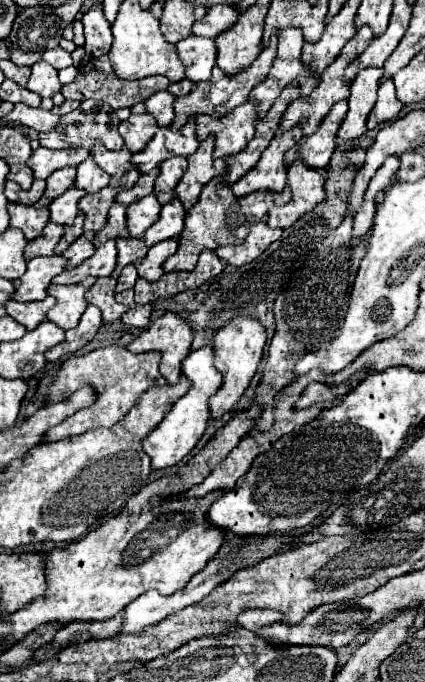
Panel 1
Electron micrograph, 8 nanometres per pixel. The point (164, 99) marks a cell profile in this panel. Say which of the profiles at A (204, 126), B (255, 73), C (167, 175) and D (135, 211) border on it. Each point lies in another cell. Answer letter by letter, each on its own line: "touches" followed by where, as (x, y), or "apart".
A: apart
B: touches (174, 111)
C: apart
D: apart

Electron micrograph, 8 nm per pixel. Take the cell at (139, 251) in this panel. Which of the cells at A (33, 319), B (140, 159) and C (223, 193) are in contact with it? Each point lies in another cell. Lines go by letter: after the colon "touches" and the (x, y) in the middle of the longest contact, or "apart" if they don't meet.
A: apart
B: apart
C: apart

